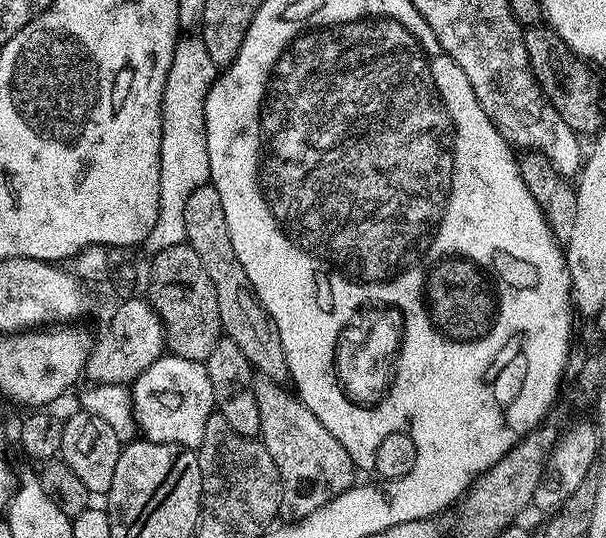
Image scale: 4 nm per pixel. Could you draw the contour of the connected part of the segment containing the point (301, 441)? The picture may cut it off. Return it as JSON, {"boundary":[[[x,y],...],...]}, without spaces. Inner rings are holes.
{"boundary":[[[257,374],[253,380],[255,404],[259,404],[259,441],[271,452],[275,468],[281,477],[281,500],[286,511],[294,510],[294,515],[304,516],[315,512],[335,496],[355,485],[355,467],[347,448],[319,424],[315,412],[302,404],[301,399],[285,391],[280,382]]]}

